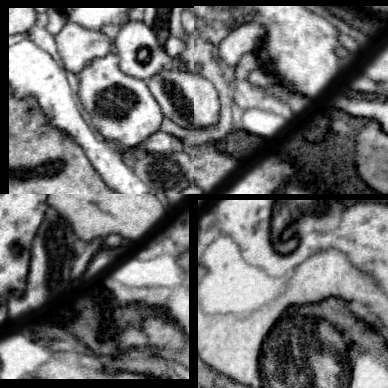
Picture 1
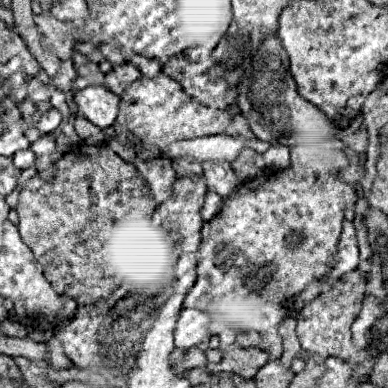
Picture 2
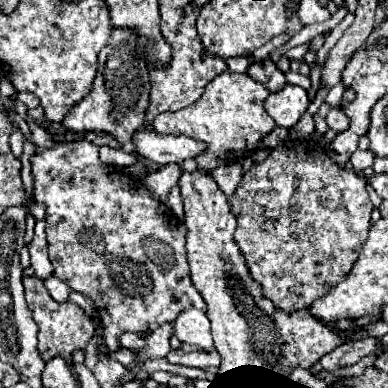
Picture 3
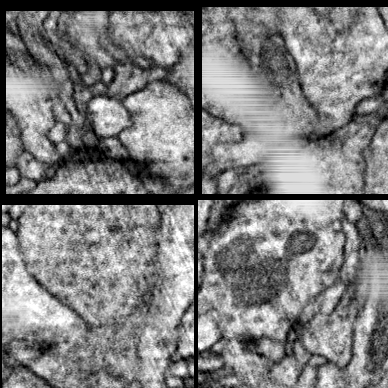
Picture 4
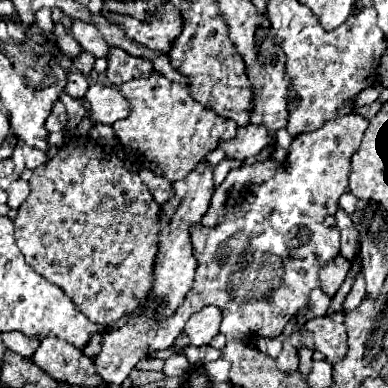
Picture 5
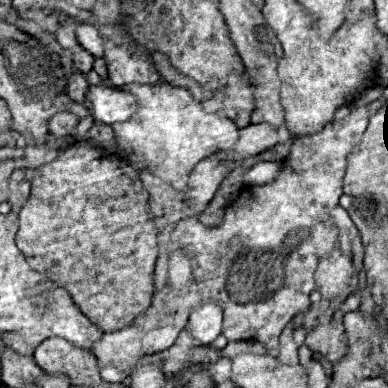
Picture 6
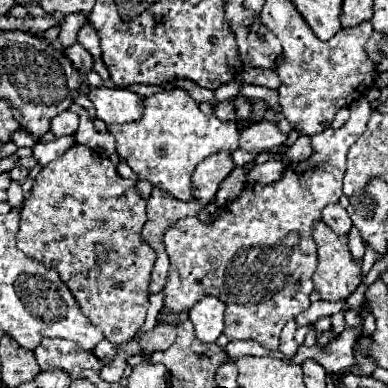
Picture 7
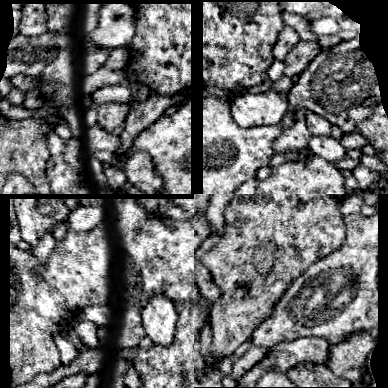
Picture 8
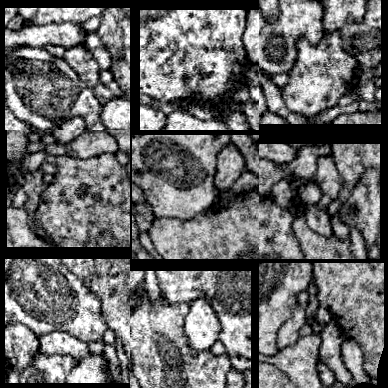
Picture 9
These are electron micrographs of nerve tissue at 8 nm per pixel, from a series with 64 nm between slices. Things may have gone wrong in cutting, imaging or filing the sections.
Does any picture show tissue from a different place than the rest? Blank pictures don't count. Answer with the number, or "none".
1

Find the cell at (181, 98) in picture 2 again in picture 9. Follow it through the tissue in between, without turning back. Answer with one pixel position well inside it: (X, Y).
(175, 162)

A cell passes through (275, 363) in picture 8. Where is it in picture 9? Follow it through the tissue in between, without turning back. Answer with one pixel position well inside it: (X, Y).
(54, 344)

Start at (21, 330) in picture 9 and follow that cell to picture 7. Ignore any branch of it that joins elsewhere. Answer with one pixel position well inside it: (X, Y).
(19, 366)

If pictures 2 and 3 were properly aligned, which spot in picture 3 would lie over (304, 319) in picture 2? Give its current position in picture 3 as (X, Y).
(83, 319)

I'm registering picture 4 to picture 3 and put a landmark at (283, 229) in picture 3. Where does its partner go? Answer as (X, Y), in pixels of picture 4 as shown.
(106, 239)

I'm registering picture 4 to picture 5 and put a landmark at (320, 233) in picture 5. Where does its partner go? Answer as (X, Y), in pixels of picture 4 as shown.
(324, 238)

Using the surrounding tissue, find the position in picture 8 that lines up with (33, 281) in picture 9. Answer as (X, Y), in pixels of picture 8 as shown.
(336, 285)

